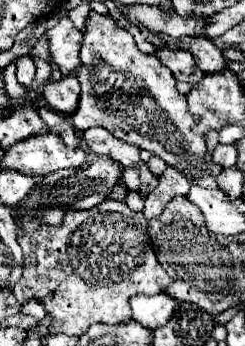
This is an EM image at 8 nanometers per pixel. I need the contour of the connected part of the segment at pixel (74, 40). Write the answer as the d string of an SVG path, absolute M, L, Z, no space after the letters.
M62 18L52 30L46 32L50 54L54 62L60 66L62 74L74 74L80 62L80 42L82 32L70 22L68 18Z

